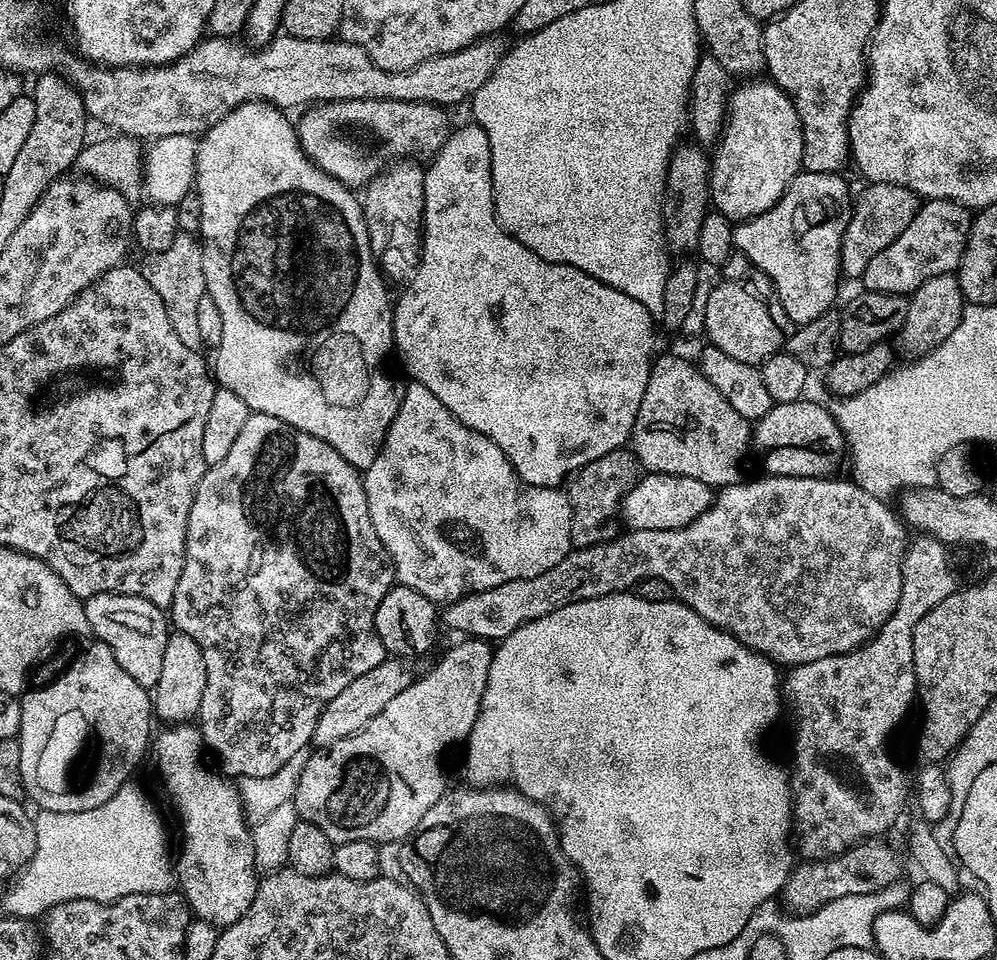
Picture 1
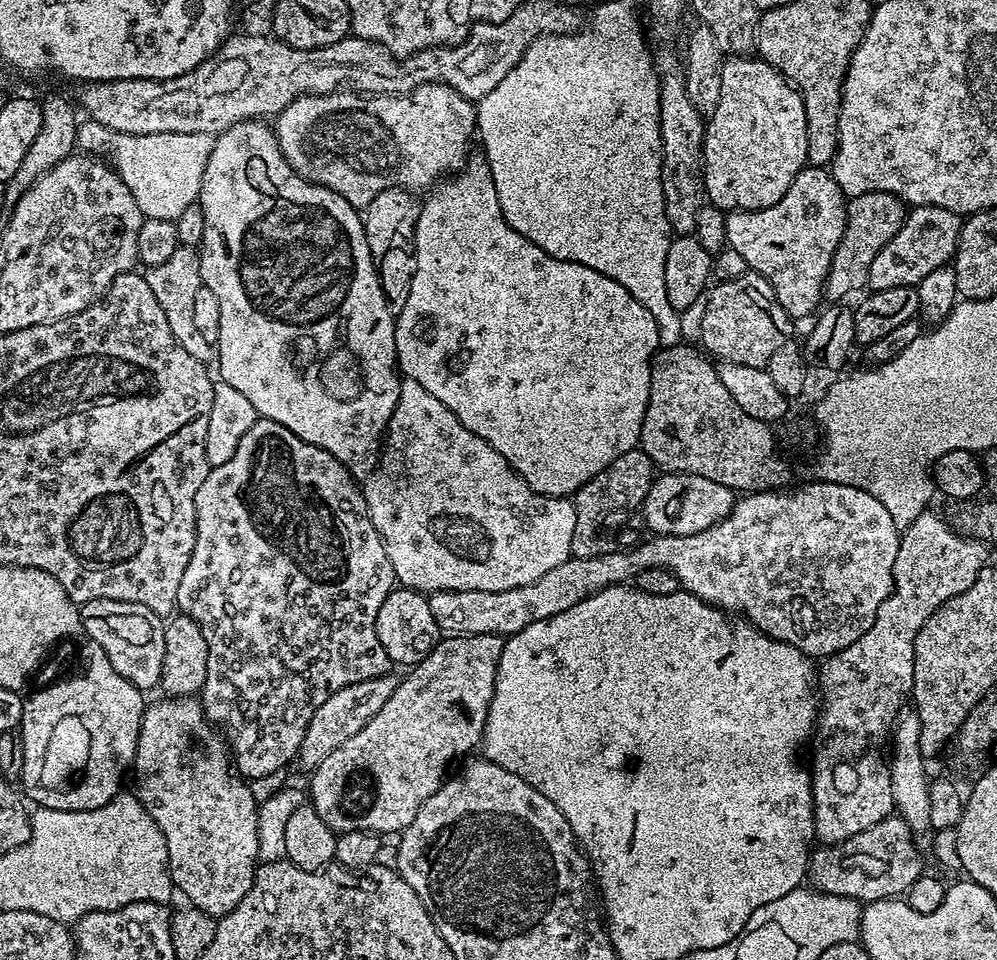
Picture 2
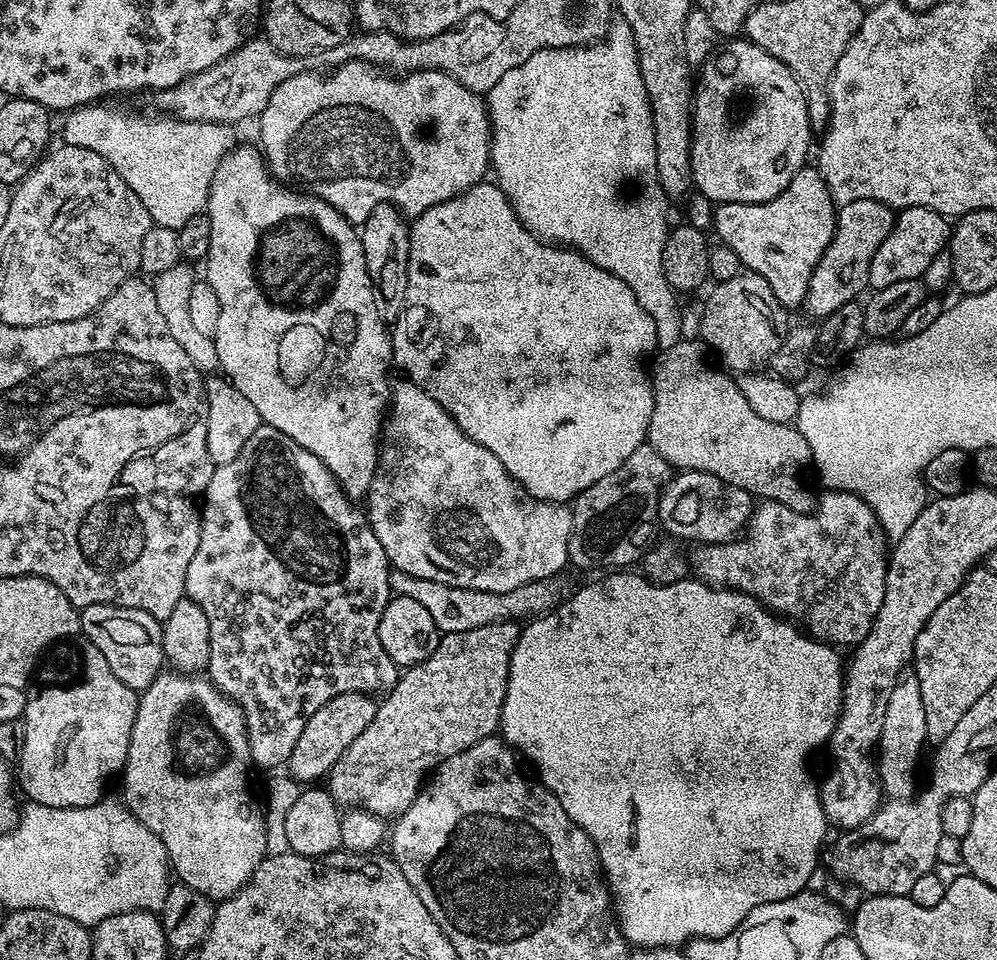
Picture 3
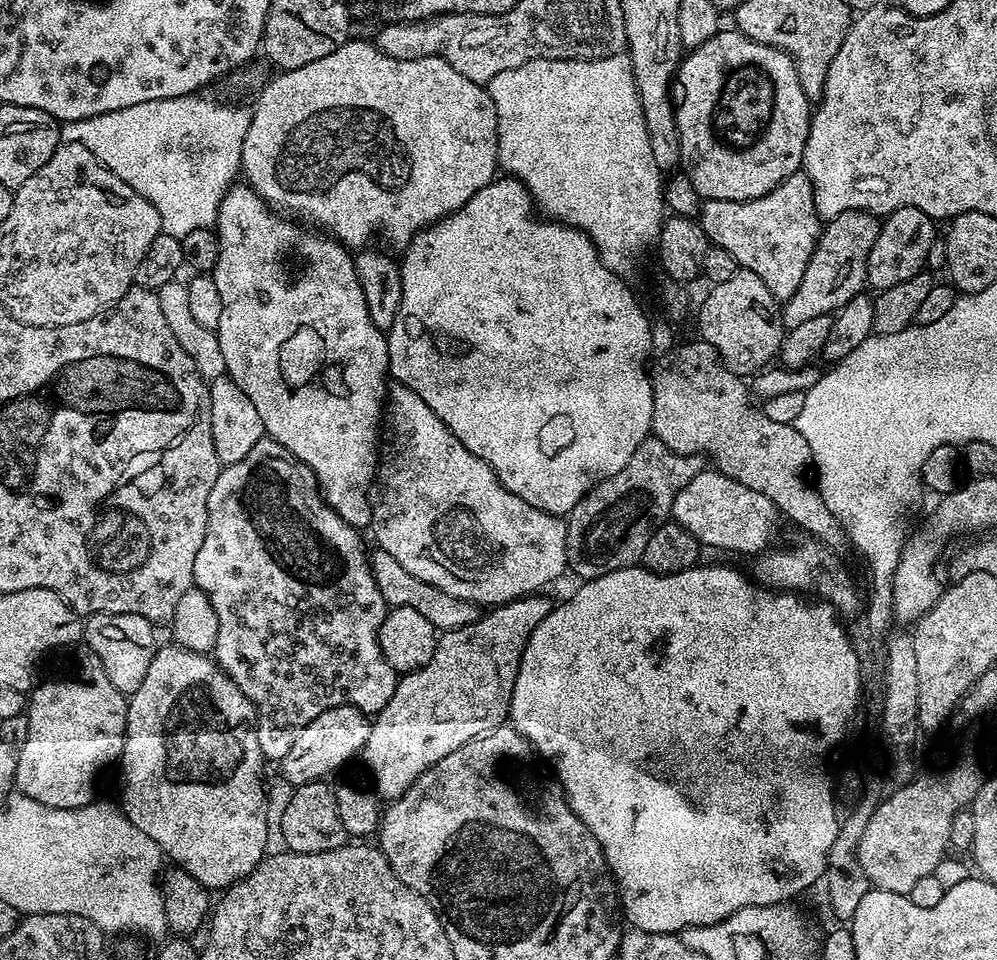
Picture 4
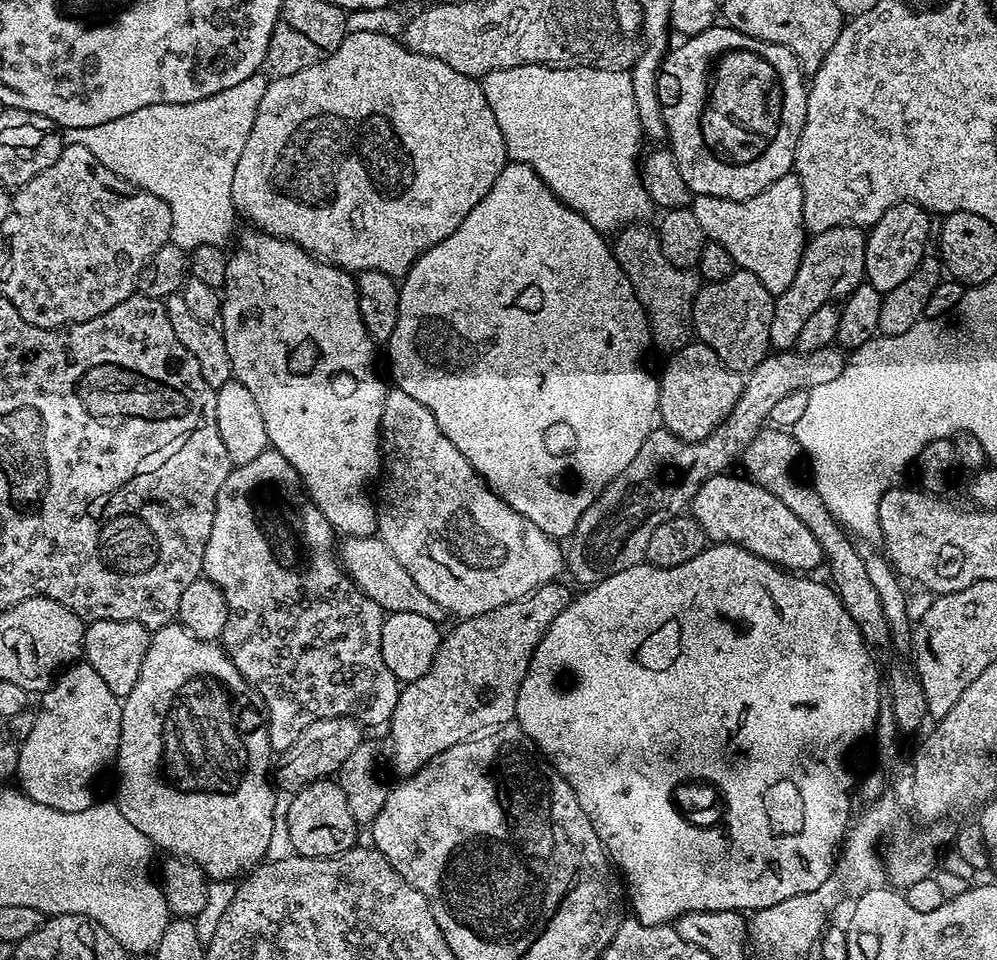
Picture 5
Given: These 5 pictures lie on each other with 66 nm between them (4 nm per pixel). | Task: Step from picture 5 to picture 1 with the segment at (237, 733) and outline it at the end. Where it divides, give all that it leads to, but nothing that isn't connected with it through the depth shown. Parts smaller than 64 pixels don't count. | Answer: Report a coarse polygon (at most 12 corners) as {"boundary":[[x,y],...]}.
{"boundary":[[199,727],[150,752],[180,819],[174,876],[223,930],[254,902],[252,828]]}

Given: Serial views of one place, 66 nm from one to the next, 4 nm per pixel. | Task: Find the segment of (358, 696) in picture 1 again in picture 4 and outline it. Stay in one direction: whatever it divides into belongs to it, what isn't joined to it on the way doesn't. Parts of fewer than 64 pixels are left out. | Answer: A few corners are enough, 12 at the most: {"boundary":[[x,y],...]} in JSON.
{"boundary":[[334,706],[278,761],[294,789],[363,753],[369,717]]}

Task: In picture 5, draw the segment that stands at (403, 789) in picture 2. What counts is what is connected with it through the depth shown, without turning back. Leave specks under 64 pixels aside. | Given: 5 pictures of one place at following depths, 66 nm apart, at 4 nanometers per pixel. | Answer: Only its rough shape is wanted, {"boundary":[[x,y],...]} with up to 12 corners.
{"boundary":[[567,586],[447,629],[386,728],[401,777],[515,721]]}

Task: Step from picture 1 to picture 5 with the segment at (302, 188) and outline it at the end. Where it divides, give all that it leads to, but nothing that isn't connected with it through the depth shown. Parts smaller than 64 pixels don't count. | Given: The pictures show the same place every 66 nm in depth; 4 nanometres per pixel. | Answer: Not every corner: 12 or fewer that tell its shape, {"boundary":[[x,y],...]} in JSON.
{"boundary":[[248,230],[218,327],[337,533],[371,536],[386,384],[356,276]]}

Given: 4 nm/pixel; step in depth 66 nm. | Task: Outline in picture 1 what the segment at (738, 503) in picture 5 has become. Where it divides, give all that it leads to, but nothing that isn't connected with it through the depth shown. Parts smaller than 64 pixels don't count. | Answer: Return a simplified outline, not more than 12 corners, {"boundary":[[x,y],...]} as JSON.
{"boundary":[[649,472],[620,502],[632,530],[674,530],[712,507],[698,478]]}

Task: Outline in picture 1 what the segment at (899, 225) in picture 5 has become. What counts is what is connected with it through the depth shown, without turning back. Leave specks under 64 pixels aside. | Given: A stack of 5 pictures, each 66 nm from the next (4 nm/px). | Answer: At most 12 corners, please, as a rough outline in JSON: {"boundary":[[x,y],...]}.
{"boundary":[[924,200],[910,226],[870,258],[870,292],[908,296],[955,273],[972,217]]}

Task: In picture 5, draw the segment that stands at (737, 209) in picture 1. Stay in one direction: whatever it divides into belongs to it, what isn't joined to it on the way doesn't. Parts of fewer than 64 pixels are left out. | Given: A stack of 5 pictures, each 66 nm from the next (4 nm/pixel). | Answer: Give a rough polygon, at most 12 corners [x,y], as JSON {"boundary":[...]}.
{"boundary":[[727,26],[660,67],[693,196],[793,171],[808,105],[786,46]]}

